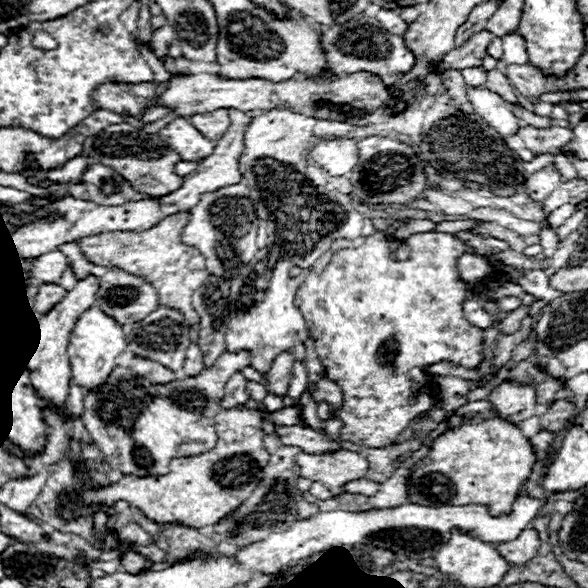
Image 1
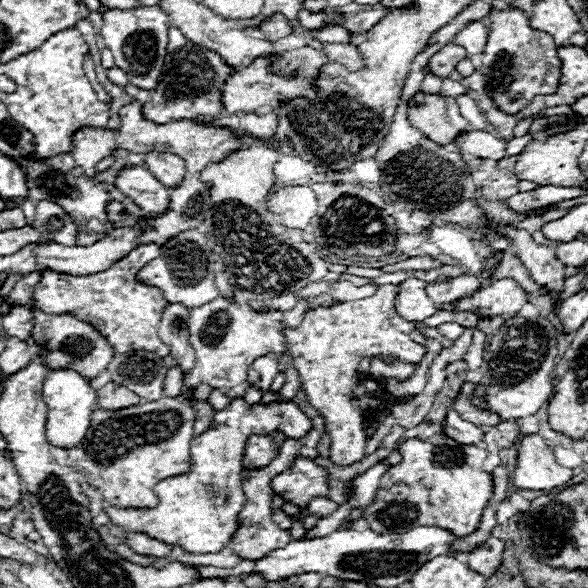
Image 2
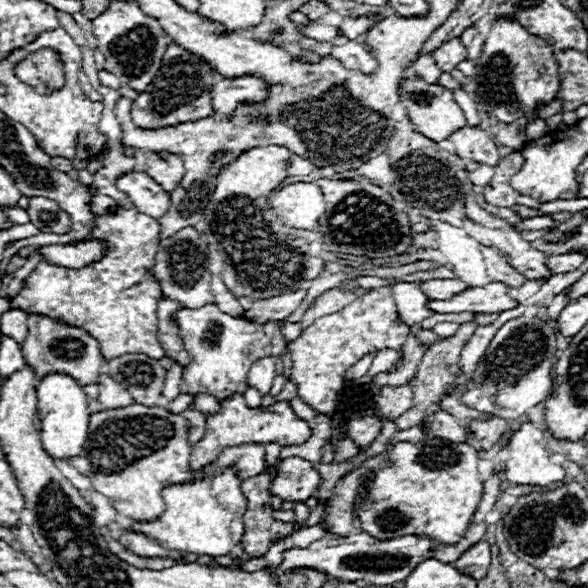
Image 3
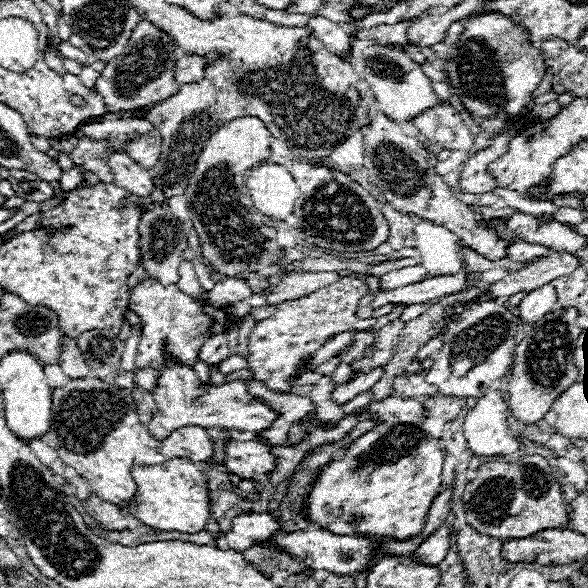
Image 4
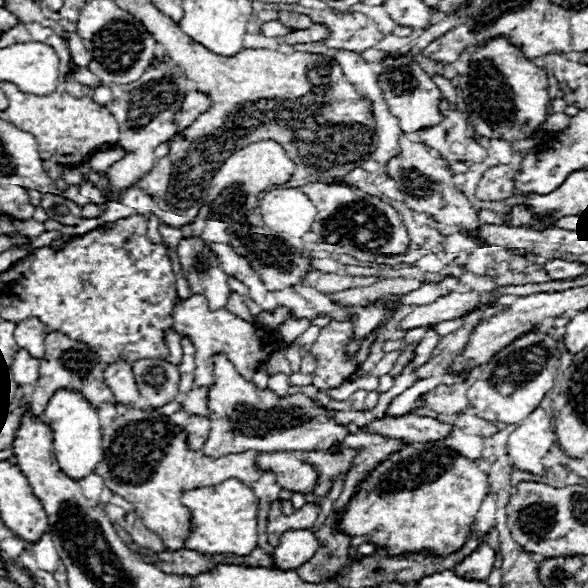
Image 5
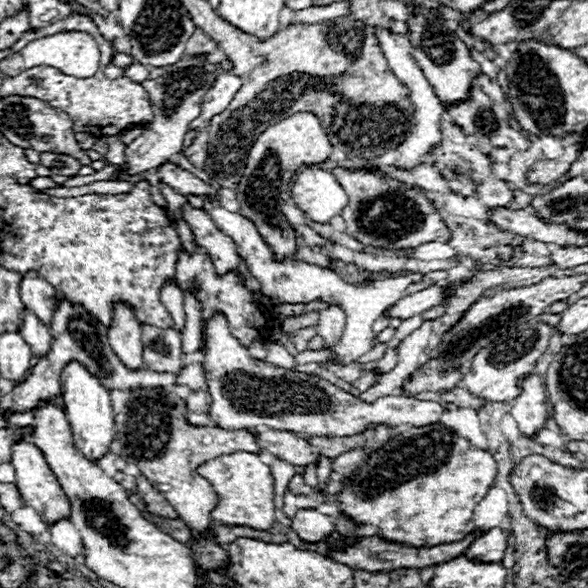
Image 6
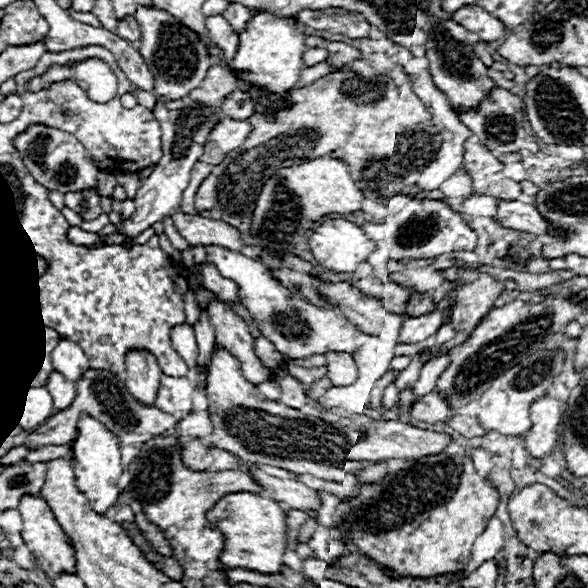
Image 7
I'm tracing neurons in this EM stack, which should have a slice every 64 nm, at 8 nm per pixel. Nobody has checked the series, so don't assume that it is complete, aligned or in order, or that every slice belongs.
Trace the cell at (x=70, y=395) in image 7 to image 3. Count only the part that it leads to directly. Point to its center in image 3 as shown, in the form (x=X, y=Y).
(x=10, y=358)

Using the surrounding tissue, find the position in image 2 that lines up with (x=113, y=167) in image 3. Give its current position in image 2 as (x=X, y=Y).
(x=118, y=169)

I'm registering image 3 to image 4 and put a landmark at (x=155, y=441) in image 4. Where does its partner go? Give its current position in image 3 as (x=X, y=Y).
(x=197, y=463)

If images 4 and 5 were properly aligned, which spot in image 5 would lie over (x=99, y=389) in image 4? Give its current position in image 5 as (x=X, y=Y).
(x=154, y=417)

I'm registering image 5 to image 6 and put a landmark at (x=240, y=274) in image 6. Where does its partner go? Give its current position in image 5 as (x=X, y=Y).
(x=236, y=303)

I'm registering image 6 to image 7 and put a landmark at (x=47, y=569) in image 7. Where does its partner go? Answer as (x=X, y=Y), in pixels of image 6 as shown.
(x=45, y=526)

